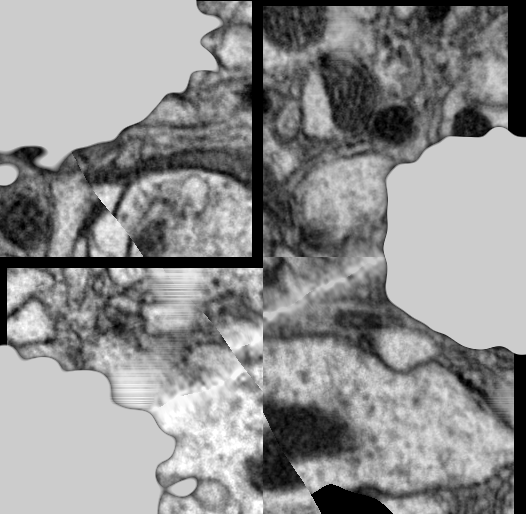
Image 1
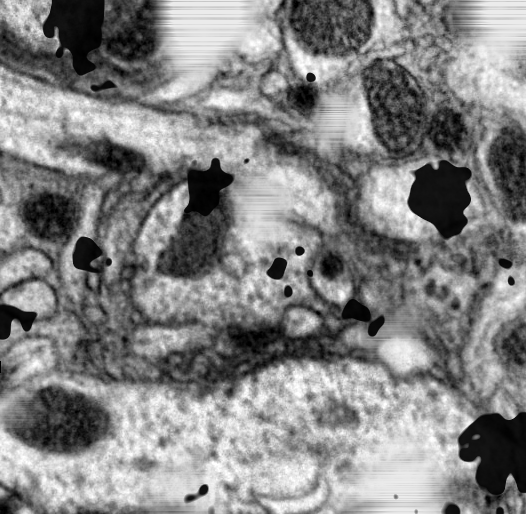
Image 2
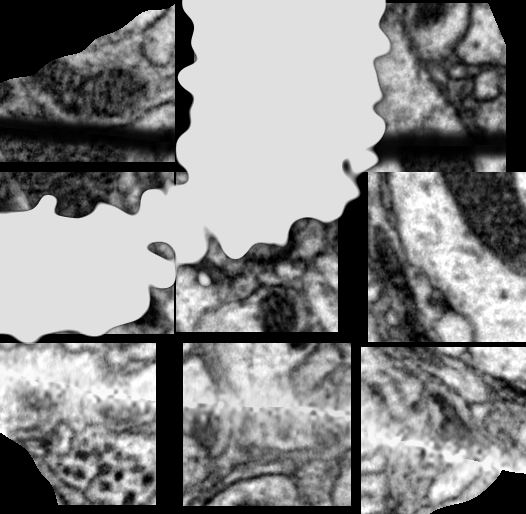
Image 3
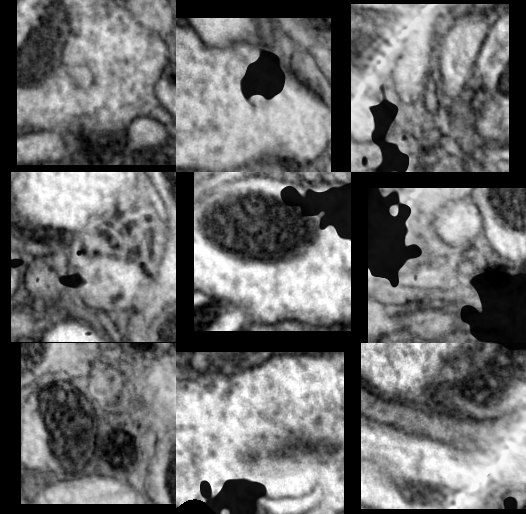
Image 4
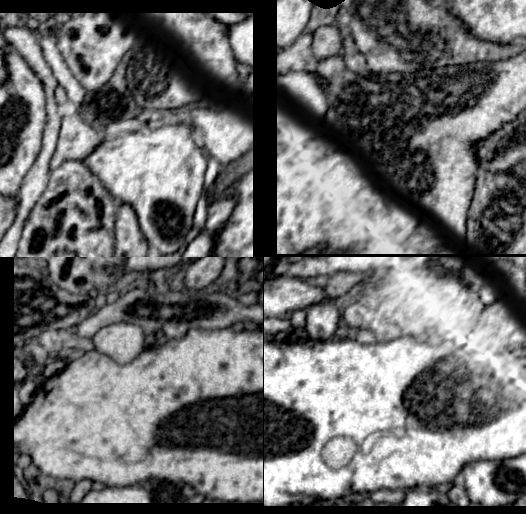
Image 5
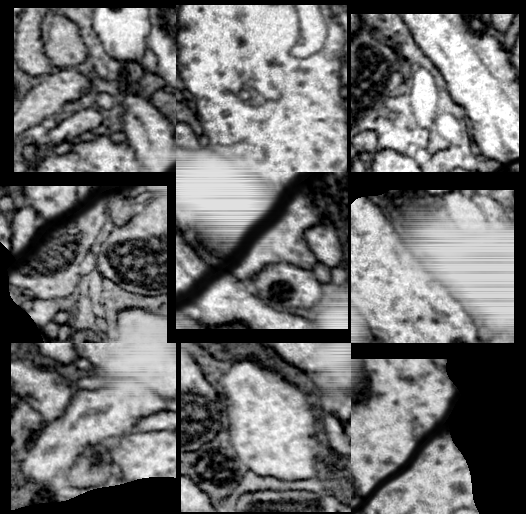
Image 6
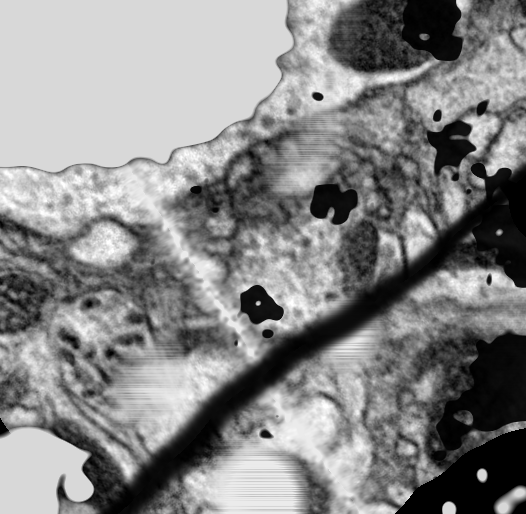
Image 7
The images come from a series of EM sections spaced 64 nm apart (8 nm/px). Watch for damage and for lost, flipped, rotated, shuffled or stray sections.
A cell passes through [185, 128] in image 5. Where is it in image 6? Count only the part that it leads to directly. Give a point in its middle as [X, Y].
[271, 420]

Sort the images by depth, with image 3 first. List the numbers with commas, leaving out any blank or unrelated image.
3, 5, 1, 7, 4, 2, 6

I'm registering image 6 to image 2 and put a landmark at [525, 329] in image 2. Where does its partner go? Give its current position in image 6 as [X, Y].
[81, 468]

